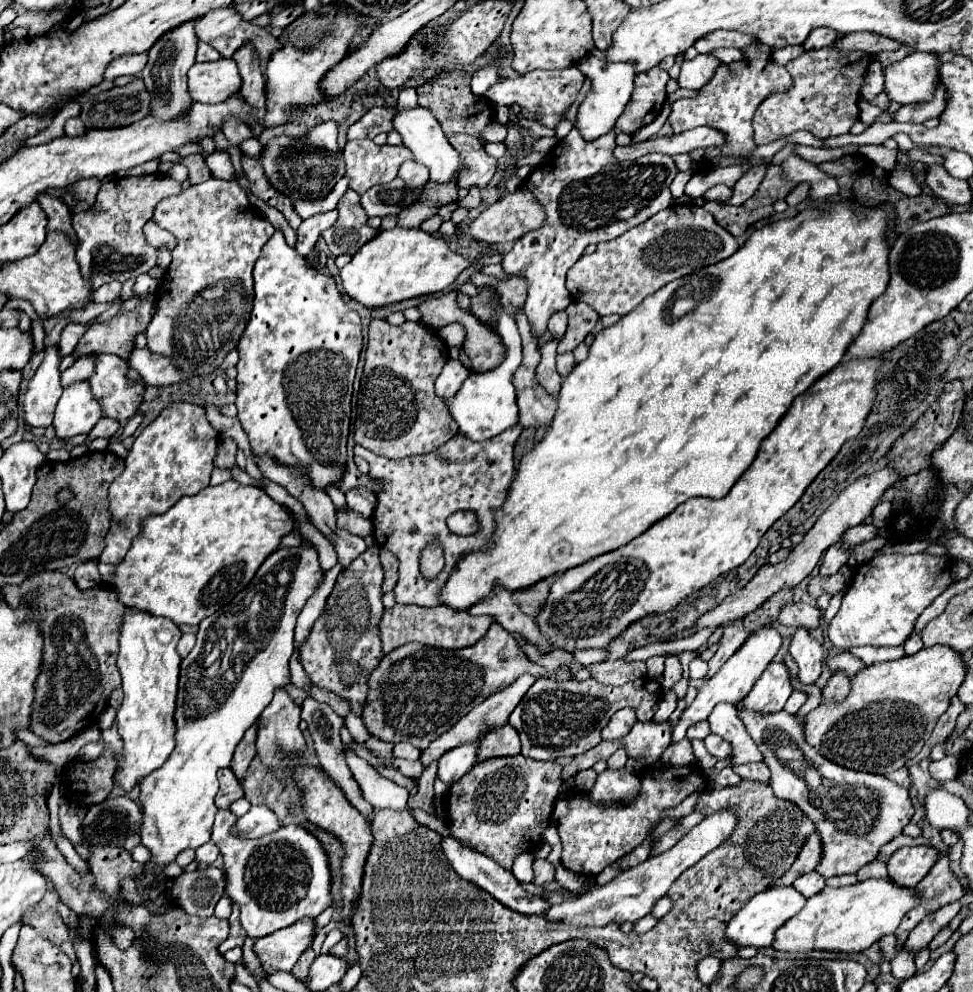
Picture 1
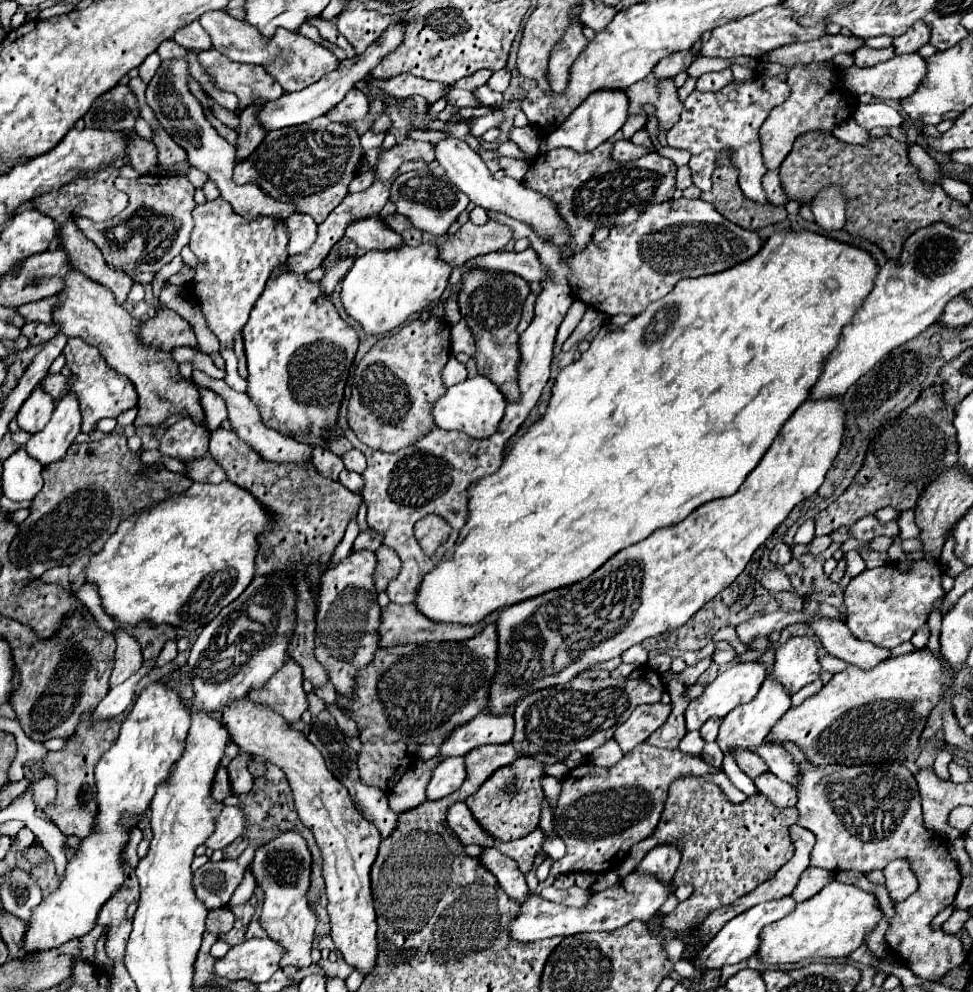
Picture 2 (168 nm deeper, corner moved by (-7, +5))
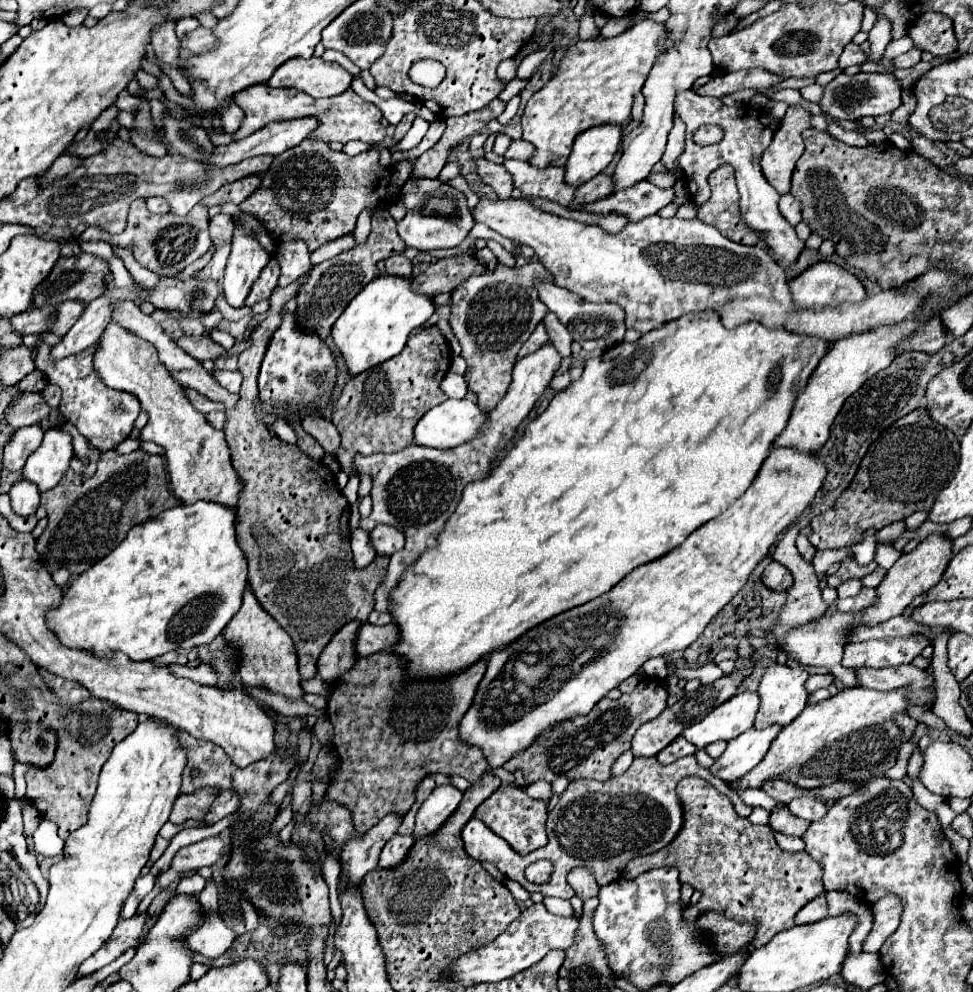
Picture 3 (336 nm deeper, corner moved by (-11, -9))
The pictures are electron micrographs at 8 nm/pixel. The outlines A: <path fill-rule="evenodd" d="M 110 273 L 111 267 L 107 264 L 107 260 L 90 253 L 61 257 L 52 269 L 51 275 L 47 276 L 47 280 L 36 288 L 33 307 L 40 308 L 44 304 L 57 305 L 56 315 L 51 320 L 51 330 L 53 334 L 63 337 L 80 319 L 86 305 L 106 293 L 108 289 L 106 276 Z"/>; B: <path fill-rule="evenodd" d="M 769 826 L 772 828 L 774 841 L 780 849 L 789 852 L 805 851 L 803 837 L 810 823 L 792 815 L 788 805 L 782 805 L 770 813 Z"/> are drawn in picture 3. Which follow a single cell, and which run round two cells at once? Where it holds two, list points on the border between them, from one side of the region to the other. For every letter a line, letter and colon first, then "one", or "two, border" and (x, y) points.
A: two, border (86, 304), (79, 299), (66, 299), (57, 305)
B: two, border (773, 831), (788, 835), (802, 838)

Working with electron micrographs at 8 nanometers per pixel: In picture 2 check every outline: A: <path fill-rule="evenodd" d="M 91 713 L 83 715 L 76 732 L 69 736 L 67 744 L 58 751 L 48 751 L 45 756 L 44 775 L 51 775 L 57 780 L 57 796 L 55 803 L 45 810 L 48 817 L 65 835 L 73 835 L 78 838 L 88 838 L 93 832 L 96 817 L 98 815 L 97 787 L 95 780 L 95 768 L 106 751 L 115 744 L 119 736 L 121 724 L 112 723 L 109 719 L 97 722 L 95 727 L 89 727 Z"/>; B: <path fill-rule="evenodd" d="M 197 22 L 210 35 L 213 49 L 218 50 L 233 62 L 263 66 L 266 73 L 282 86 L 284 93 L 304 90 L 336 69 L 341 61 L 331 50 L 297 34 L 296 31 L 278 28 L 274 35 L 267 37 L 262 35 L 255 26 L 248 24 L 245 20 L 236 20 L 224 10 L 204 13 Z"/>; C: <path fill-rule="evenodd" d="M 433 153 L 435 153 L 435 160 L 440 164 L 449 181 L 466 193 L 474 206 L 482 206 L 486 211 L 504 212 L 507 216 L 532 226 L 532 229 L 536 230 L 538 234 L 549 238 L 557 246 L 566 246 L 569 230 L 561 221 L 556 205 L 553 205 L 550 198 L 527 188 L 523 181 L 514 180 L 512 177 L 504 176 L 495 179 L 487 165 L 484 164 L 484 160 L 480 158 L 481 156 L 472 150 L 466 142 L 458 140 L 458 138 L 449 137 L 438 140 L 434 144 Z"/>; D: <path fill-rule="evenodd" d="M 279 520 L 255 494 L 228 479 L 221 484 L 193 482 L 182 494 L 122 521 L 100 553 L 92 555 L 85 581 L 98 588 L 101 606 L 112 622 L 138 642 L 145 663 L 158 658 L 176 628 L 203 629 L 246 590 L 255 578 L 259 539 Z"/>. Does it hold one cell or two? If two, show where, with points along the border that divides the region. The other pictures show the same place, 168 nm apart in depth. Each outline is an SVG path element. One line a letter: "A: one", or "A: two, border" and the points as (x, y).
A: one
B: one
C: one
D: two, border (111, 617), (130, 624), (147, 618), (153, 623), (169, 624), (174, 629)

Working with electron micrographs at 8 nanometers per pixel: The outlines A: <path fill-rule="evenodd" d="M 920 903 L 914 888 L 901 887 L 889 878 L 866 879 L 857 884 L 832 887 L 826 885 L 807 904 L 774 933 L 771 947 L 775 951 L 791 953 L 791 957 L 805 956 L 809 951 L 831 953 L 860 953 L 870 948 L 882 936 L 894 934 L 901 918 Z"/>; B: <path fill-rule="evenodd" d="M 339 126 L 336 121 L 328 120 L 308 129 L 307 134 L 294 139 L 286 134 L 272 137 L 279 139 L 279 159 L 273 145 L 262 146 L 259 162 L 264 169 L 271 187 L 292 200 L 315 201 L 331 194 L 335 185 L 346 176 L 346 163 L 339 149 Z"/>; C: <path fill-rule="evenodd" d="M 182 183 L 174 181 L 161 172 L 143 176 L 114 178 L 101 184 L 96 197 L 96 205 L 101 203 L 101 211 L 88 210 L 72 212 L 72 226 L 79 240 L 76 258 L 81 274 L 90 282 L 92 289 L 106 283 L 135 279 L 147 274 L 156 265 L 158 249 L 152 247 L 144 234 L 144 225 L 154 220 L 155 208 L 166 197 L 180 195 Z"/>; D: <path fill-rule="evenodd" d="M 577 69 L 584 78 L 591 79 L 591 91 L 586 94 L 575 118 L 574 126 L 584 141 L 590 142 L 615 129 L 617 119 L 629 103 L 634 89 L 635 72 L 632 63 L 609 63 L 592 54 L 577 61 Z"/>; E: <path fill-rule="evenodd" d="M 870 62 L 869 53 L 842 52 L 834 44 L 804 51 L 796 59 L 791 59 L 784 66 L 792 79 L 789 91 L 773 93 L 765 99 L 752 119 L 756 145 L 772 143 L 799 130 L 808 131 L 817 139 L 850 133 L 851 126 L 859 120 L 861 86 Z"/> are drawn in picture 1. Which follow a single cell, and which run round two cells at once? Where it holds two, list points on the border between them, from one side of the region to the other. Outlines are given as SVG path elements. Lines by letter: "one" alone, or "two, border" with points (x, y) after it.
A: one
B: one
C: one
D: one
E: one

